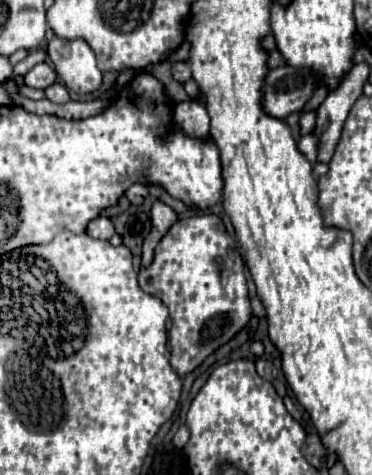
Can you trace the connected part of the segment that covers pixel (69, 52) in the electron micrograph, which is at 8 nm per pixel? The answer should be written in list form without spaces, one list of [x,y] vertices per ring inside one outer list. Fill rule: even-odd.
[[[53,37],[49,43],[49,59],[55,65],[59,81],[67,89],[87,95],[101,87],[103,73],[97,69],[95,53],[83,39],[59,39]]]

